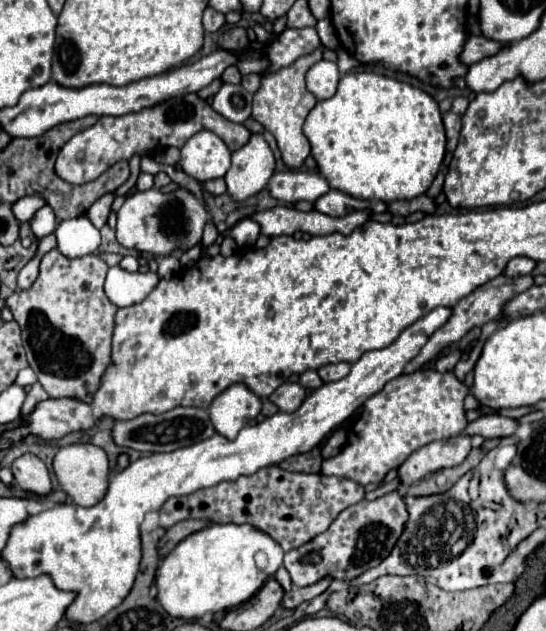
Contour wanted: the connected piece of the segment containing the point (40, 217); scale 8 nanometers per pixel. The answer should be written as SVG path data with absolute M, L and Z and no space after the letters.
M45 205L43 209L39 209L35 213L35 217L31 219L31 229L35 233L37 239L43 239L45 235L51 235L57 227L57 221L55 221L55 215L53 215L53 209L49 205Z

